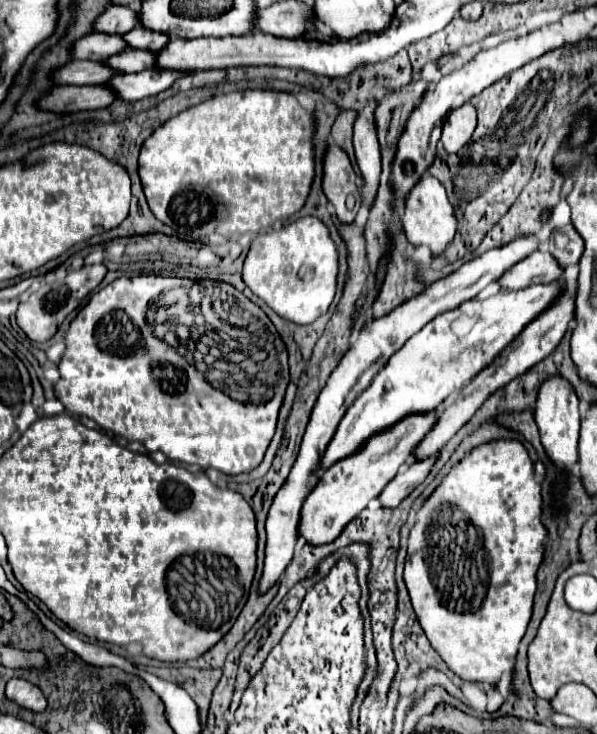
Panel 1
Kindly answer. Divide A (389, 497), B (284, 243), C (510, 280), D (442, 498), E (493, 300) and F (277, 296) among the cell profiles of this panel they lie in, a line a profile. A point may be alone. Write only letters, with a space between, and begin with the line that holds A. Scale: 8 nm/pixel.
A
B F
C
D
E

